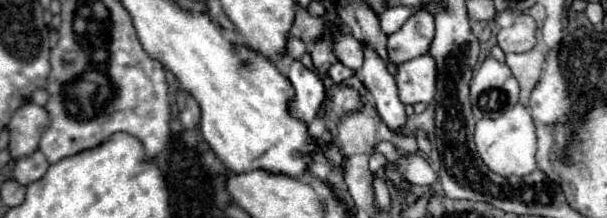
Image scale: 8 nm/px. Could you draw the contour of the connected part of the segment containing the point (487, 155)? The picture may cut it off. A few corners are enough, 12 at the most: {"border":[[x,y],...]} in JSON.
{"border":[[523,104],[481,118],[475,144],[503,178],[537,170],[537,138]]}

